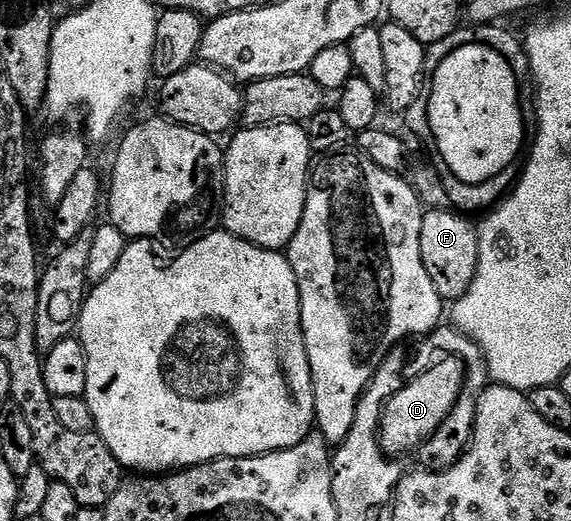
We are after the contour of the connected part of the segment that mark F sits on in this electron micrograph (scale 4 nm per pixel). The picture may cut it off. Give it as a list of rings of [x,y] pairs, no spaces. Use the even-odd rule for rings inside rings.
[[[428,210],[422,220],[422,236],[420,237],[420,247],[422,248],[422,264],[426,264],[426,273],[430,280],[434,280],[434,288],[438,296],[443,298],[445,303],[455,304],[459,298],[468,294],[470,284],[478,272],[478,244],[480,236],[475,225],[471,226],[469,220],[463,213],[446,210]]]

